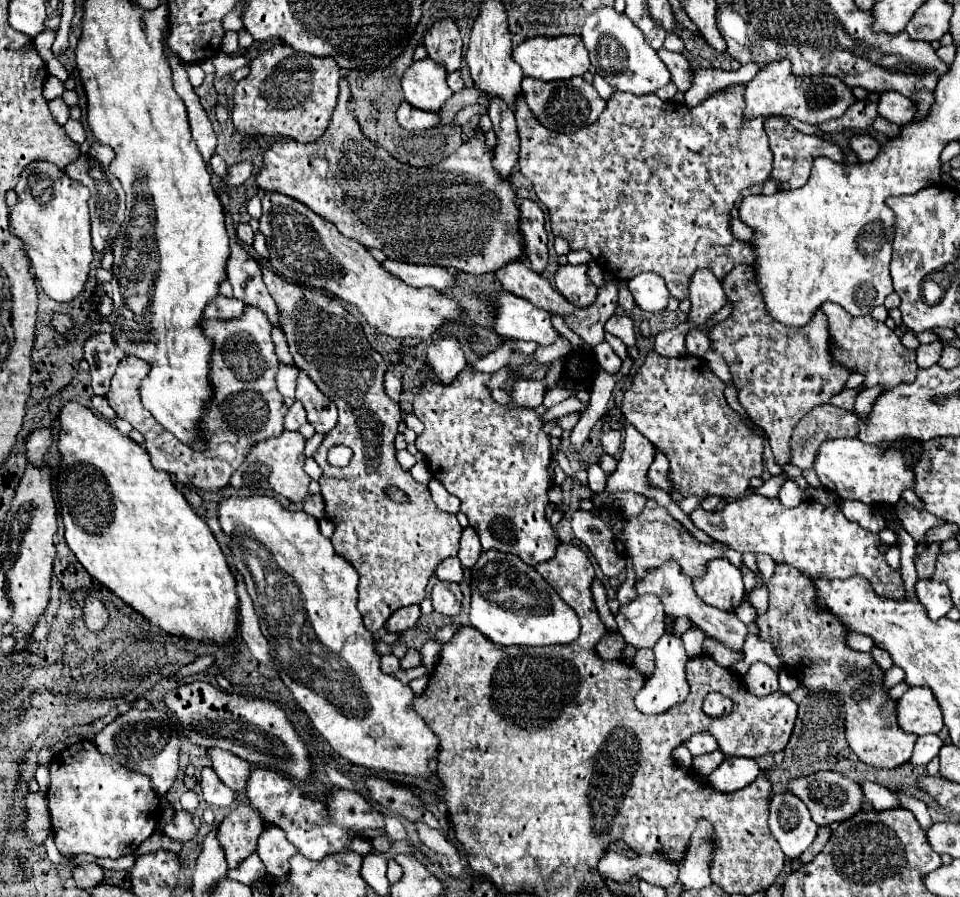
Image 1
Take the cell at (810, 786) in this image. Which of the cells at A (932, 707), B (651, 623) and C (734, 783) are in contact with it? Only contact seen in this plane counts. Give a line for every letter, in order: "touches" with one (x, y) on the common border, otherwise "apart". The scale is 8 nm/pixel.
A: apart
B: apart
C: apart

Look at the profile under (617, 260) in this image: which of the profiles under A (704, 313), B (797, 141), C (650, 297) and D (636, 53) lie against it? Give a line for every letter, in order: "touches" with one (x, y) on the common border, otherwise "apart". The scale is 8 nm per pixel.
A: touches (699, 270)
B: touches (769, 146)
C: touches (656, 274)
D: touches (634, 93)

